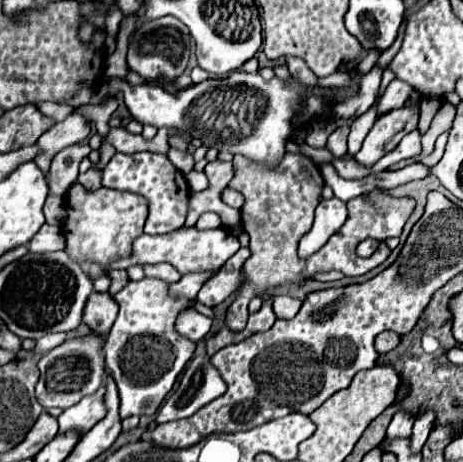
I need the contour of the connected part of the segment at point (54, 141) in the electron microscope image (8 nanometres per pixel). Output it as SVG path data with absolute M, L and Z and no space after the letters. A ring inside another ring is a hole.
M73 110L63 122L55 122L41 138L39 138L39 146L43 146L43 154L39 154L39 158L35 158L35 164L43 170L49 172L49 164L53 160L53 156L71 146L71 144L79 144L89 136L89 120Z

